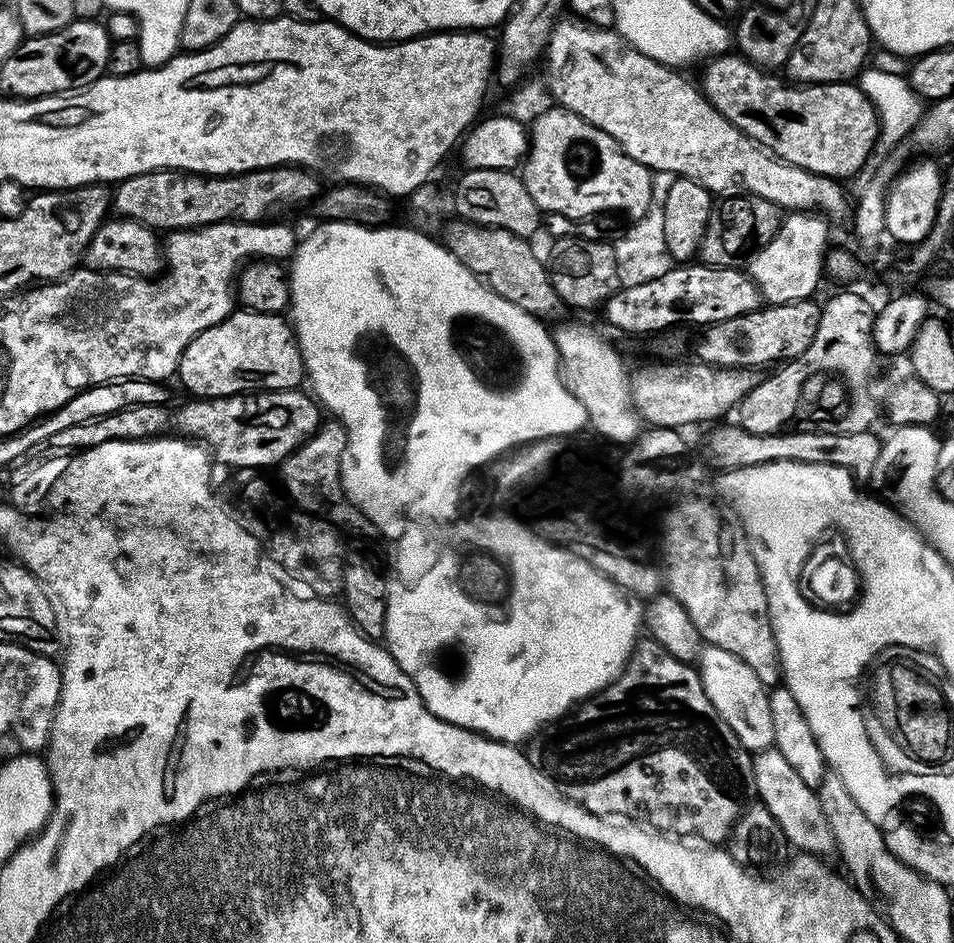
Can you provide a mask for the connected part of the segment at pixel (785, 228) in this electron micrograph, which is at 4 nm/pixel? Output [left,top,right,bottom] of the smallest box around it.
[746,210,828,304]

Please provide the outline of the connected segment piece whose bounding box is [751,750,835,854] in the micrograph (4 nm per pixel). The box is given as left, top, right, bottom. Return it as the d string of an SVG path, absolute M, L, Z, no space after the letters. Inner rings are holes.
M760 750L752 756L752 782L751 787L756 788L759 803L764 804L766 810L774 816L774 821L778 822L781 827L783 839L789 844L792 843L796 850L801 850L806 854L824 854L820 852L832 852L835 849L833 835L830 834L830 826L826 822L826 818L822 814L822 806L820 805L820 797L817 789L798 776L793 766L786 762L786 758L777 750Z

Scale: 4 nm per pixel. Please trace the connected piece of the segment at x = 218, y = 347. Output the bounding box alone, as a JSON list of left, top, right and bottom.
[178,310,305,398]

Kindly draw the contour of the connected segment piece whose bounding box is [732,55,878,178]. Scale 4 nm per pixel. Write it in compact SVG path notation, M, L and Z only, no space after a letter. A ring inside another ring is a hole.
M742 55L736 64L732 64L732 72L736 72L736 76L732 76L732 84L736 84L736 88L732 88L732 92L736 92L736 104L744 100L744 108L736 108L736 121L732 124L735 128L744 124L752 128L752 112L760 112L760 116L764 116L764 124L756 120L756 128L760 128L760 136L764 136L764 140L772 140L772 144L776 144L776 124L768 124L768 120L776 116L776 100L780 100L780 108L784 108L784 100L788 100L788 116L792 116L792 124L788 124L788 128L792 128L792 144L784 144L784 148L780 148L786 162L820 176L852 178L867 161L867 156L875 146L877 112L871 99L855 83L801 83L787 88L779 75L772 80L764 80L768 72ZM748 80L752 80L756 88L740 92ZM752 100L764 100L764 104L756 104L756 108L752 108ZM788 152L792 152L792 156L788 156Z

